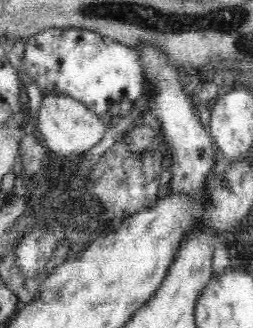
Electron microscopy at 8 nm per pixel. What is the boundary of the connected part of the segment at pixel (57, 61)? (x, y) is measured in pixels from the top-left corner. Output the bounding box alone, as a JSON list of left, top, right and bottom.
[24,27,145,117]

